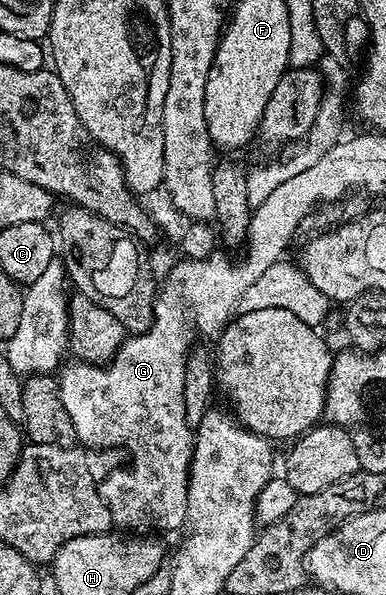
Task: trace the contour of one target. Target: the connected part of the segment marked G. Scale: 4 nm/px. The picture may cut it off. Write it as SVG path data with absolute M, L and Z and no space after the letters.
M172 300L155 303L154 306L154 323L146 329L145 332L130 334L123 339L113 359L105 366L101 364L73 362L66 369L61 369L62 376L57 377L60 398L64 402L64 410L72 418L74 435L83 445L91 444L94 448L127 448L130 451L130 468L114 468L106 477L101 477L98 484L98 493L101 494L102 500L108 506L110 519L115 525L123 524L126 528L159 528L162 532L170 532L173 528L183 527L184 521L188 516L186 507L186 485L190 482L190 458L192 455L192 428L186 422L185 402L184 402L184 374L185 364L188 353L186 346L186 332L182 329L182 310Z

